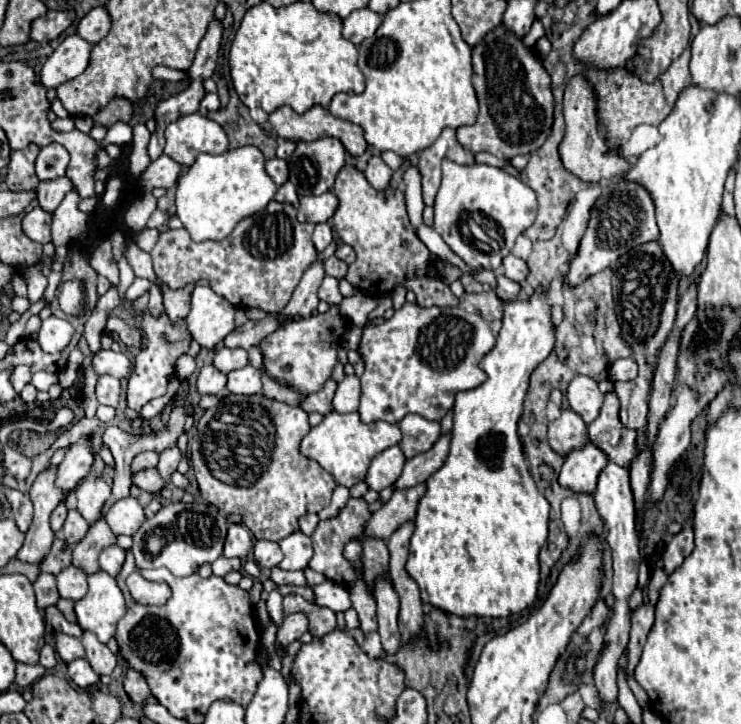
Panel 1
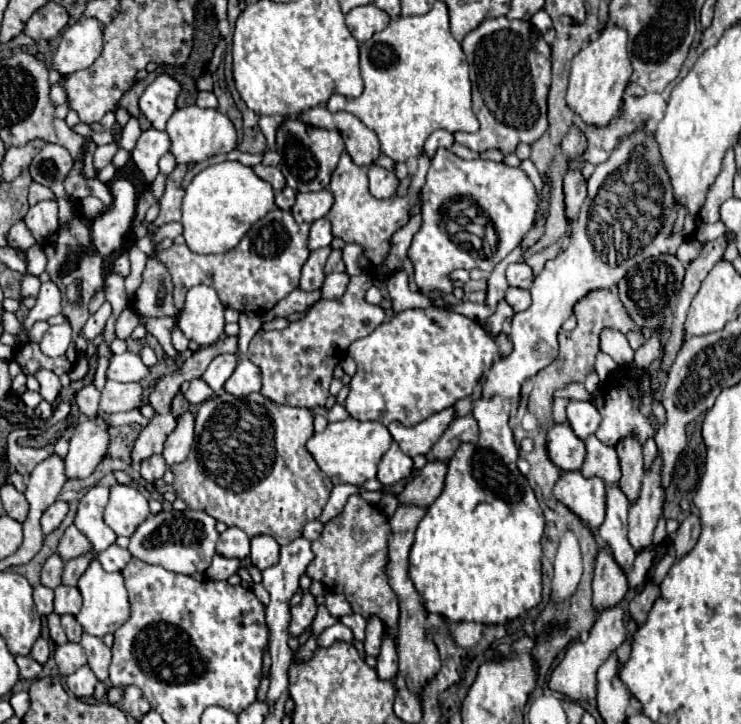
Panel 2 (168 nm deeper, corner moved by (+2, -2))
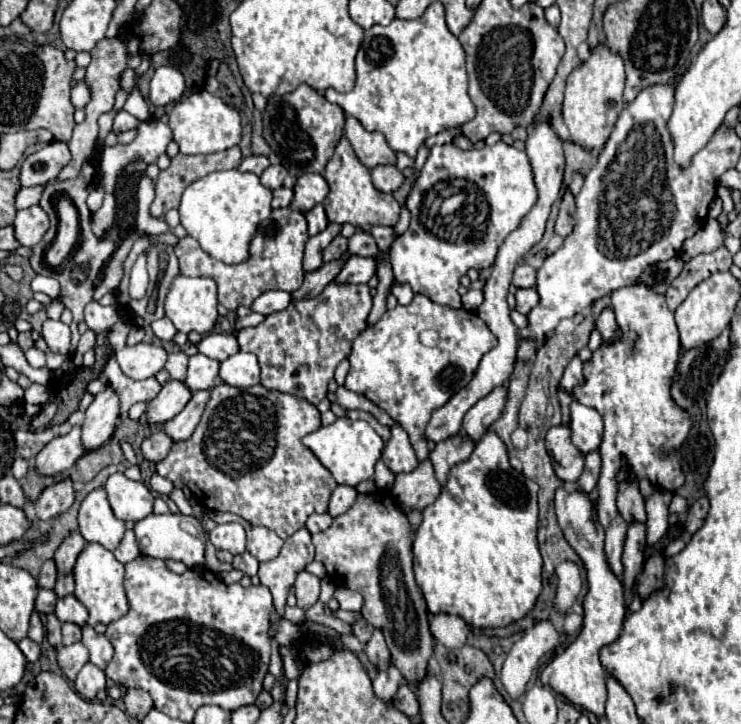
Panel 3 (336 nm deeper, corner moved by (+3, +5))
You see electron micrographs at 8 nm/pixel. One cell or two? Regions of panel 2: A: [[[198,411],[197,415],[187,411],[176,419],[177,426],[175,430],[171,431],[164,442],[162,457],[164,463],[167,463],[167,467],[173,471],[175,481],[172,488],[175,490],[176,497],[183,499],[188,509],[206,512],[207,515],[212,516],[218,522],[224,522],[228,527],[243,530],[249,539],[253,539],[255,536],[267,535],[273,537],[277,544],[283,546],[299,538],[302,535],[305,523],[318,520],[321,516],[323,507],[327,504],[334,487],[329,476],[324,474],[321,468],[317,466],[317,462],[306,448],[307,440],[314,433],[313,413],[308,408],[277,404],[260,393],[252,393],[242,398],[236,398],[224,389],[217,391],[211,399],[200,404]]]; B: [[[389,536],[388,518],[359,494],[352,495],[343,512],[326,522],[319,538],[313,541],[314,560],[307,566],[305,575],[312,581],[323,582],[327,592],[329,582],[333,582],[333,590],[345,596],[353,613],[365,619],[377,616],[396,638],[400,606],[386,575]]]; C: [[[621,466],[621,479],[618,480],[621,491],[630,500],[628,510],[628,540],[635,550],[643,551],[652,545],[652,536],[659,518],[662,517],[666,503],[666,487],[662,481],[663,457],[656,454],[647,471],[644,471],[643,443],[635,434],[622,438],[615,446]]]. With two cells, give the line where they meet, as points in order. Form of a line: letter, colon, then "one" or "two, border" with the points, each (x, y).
A: two, border (195, 415), (193, 418), (193, 440), (188, 454), (182, 461), (169, 467)
B: one
C: two, border (644, 471), (639, 493), (630, 503)

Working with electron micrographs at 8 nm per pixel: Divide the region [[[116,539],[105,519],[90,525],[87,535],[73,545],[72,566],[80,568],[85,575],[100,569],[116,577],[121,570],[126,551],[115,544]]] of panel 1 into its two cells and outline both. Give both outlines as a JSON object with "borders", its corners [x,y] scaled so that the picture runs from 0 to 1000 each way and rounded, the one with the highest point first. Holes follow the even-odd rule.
{"borders":[[[[142,717],[121,725],[117,739],[99,753],[97,782],[108,785],[115,794],[135,787],[134,767],[140,757],[155,751],[157,744]]],[[[151,751],[146,757],[140,757],[134,767],[135,786],[150,796],[157,797],[163,787],[170,772],[170,761],[158,751]]]]}

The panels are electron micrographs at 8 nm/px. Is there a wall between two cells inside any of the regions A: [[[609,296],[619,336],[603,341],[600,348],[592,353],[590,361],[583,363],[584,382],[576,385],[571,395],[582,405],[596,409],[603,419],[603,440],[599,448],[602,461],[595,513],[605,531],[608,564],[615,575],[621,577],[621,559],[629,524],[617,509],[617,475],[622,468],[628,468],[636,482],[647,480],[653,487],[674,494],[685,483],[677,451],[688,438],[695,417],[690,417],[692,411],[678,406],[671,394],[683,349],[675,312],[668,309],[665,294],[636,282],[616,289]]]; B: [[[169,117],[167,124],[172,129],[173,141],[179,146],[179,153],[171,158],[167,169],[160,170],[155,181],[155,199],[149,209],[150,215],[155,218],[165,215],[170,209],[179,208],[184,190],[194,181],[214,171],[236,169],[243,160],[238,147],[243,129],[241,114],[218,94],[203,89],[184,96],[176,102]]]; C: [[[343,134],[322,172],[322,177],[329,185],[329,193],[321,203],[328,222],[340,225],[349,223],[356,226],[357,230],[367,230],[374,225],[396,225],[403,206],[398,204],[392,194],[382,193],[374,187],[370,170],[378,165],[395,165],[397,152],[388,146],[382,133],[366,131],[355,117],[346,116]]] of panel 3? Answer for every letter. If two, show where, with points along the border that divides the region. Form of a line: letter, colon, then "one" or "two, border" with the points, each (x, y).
A: one
B: two, border (237, 146), (234, 145), (217, 152), (208, 153), (186, 154), (181, 151), (179, 152)
C: two, border (345, 135), (357, 158), (369, 170)

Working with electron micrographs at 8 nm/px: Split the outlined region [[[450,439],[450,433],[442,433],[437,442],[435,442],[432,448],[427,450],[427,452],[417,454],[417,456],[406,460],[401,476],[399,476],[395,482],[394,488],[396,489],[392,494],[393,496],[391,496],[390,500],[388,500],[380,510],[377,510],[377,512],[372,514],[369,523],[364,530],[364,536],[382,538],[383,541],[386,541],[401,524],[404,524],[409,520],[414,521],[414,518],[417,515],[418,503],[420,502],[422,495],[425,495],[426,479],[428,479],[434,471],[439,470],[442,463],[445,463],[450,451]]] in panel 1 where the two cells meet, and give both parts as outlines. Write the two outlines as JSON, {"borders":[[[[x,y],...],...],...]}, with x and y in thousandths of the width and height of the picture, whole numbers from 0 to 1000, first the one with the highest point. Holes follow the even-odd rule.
{"borders":[[[[596,598],[590,610],[576,624],[549,634],[541,657],[533,666],[532,674],[547,675],[563,669],[575,667],[575,662],[586,651],[592,649],[596,640],[601,640],[607,623],[607,606],[607,598]]],[[[575,667],[555,674],[533,675],[526,691],[503,709],[491,732],[491,740],[524,746],[525,740],[547,721],[559,720],[564,695],[574,684]]]]}

